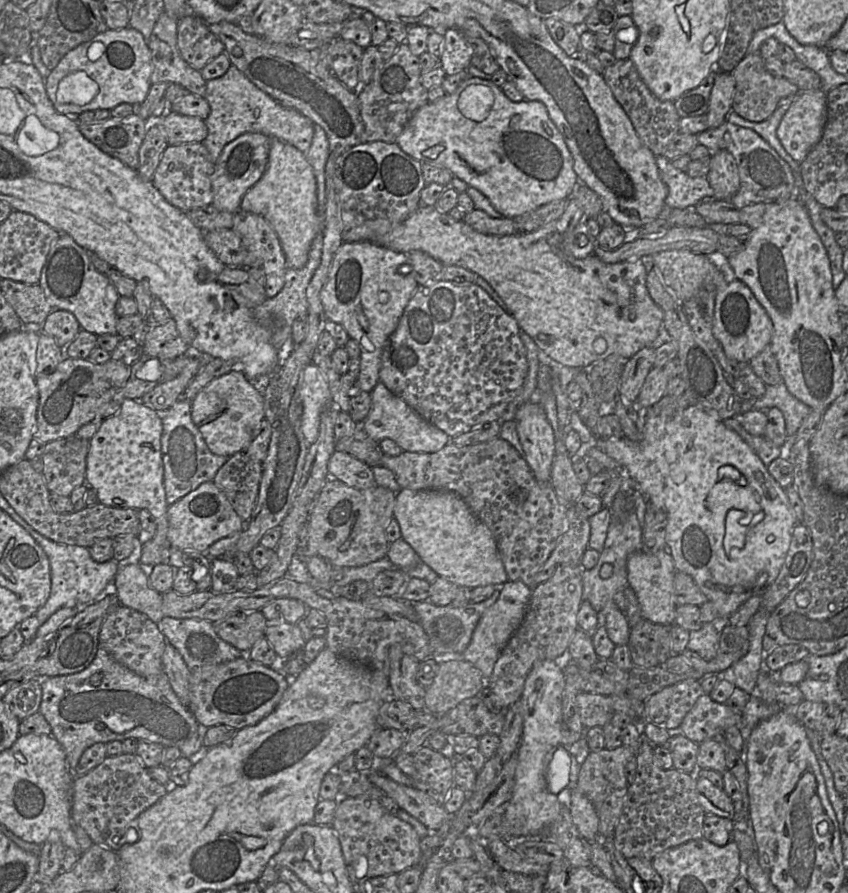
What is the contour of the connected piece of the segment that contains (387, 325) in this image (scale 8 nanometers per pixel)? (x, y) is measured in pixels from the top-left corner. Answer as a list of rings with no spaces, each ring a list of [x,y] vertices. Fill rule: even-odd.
[[[369,241],[343,242],[320,290],[319,297],[328,323],[341,324],[349,337],[359,344],[361,364],[357,379],[361,391],[371,392],[379,383],[383,348],[418,288],[412,271],[407,275],[398,272],[403,264],[409,264],[405,253]]]

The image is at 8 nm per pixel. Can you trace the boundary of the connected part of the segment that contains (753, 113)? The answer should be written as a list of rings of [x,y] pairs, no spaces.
[[[759,53],[747,54],[731,74],[736,82],[732,110],[751,122],[765,121],[778,107],[781,99],[801,93],[799,88],[785,77],[771,75]]]

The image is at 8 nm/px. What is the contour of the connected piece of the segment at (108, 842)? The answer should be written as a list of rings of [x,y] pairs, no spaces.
[[[122,753],[107,756],[98,766],[83,776],[75,777],[72,784],[71,817],[74,825],[82,827],[93,843],[117,851],[126,842],[129,823],[145,809],[156,803],[168,791],[167,786],[150,777],[147,768],[136,754]]]

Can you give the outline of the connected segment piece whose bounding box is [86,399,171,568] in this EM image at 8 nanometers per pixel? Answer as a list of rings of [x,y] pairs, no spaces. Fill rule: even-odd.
[[[125,399],[119,411],[99,423],[89,441],[86,484],[97,491],[99,502],[113,508],[146,509],[156,519],[154,537],[140,546],[142,568],[167,563],[171,545],[167,538],[168,519],[161,454],[162,414],[141,400]]]

